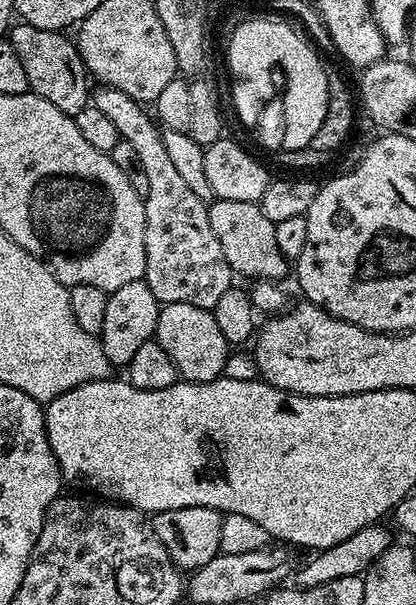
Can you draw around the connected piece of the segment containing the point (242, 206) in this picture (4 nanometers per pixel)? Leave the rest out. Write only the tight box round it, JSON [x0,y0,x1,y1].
[208,200,290,280]

